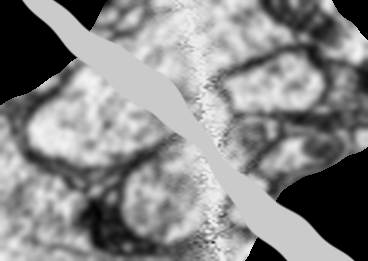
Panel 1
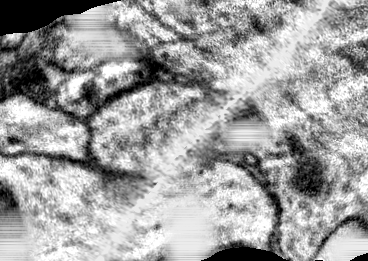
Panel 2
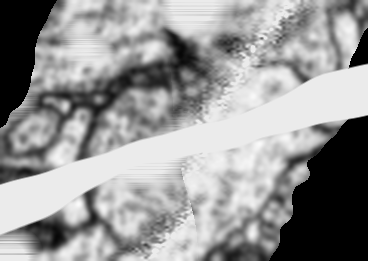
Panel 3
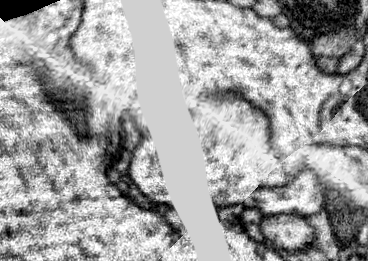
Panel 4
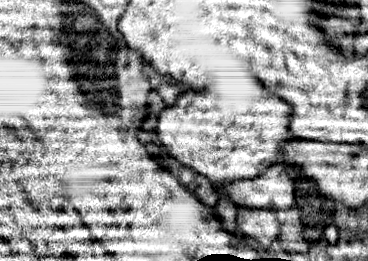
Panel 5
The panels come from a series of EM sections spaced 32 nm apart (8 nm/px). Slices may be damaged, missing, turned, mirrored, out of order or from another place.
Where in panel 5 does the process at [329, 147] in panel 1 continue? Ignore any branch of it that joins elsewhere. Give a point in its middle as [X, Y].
[264, 228]

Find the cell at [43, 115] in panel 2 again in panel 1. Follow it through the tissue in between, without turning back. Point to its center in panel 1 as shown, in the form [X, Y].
[293, 85]

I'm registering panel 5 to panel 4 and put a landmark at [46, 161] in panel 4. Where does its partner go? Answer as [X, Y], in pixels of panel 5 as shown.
[73, 137]

